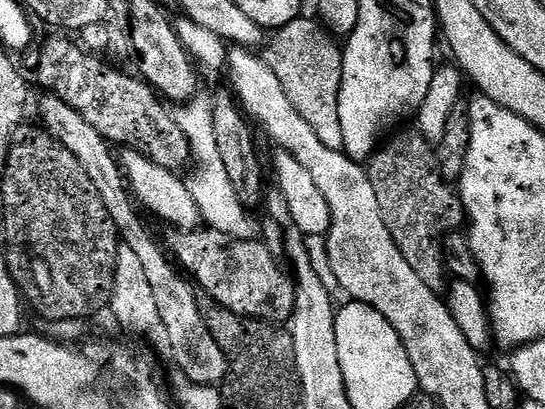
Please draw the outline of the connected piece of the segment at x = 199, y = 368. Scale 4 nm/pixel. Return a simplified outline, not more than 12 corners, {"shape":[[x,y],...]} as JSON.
{"shape":[[55,95],[40,123],[79,158],[120,243],[135,250],[163,338],[193,384],[229,363],[198,289],[161,253],[114,149]]}

